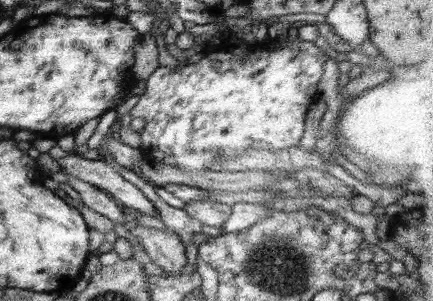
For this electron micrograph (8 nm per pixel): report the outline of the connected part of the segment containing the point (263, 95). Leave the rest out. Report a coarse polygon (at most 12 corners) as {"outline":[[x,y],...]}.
{"outline":[[299,38],[158,66],[142,154],[298,146],[331,57]]}

